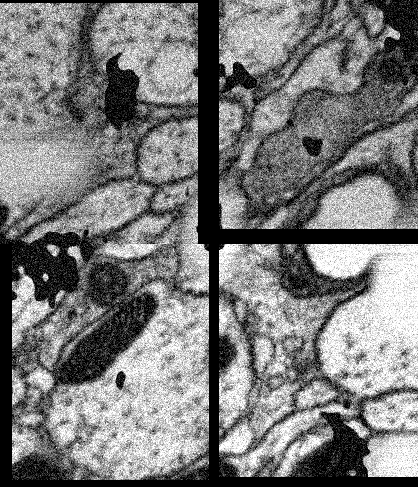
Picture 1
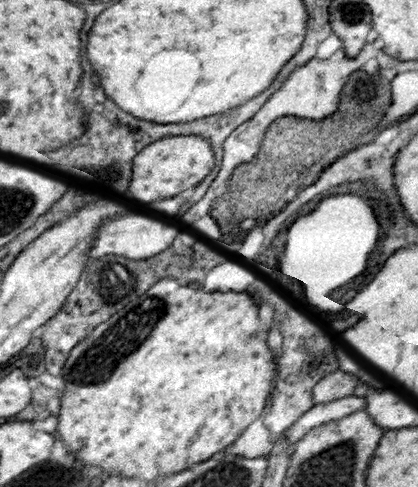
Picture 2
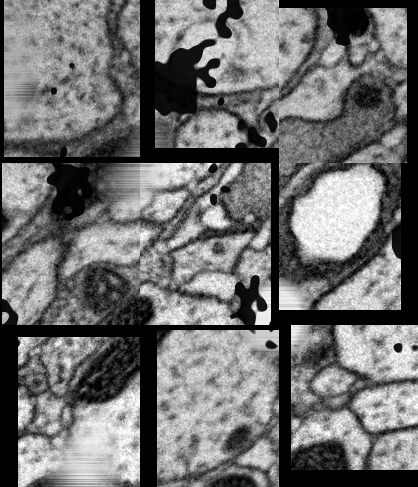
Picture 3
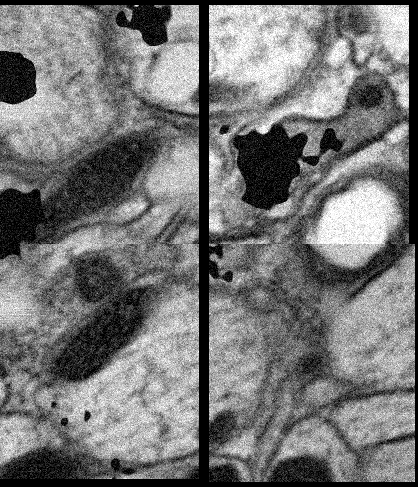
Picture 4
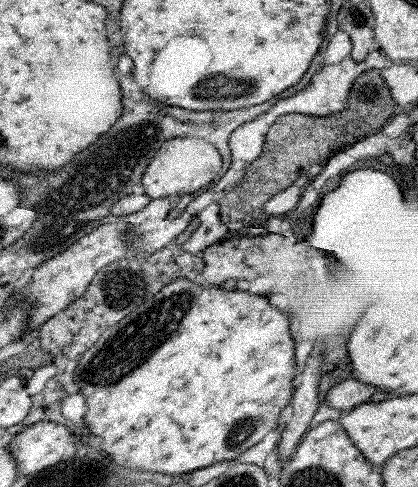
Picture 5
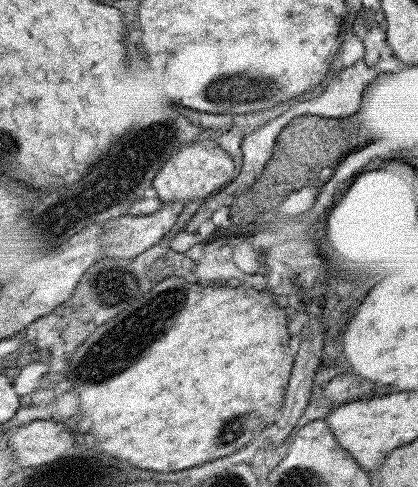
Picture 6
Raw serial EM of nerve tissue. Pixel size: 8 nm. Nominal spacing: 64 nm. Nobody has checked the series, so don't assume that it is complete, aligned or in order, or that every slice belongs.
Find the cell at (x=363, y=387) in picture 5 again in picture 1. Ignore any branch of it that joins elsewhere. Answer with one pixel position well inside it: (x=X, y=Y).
(x=319, y=392)

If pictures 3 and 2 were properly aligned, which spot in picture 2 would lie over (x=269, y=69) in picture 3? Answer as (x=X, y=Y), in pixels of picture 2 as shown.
(x=235, y=94)

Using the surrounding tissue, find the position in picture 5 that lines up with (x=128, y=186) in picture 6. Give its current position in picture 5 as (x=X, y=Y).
(x=116, y=185)

